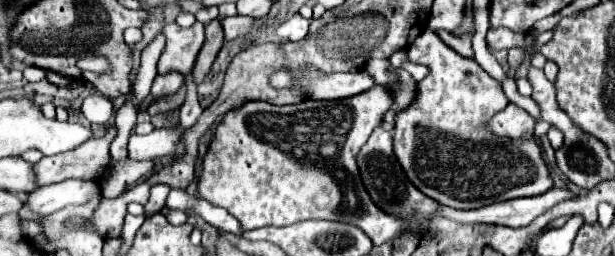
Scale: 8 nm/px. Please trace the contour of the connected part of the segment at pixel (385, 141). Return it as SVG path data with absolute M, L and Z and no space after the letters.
M379 124L371 138L365 142L365 146L359 150L357 154L357 166L361 172L361 180L365 184L365 190L369 192L371 200L383 210L389 212L391 216L397 216L399 220L405 222L405 228L395 236L395 240L399 240L403 234L417 234L421 240L425 238L425 232L431 224L431 214L437 212L439 202L435 202L433 198L425 196L423 192L419 192L409 178L405 176L403 168L399 166L395 154L393 154L393 144L391 144L391 134Z

